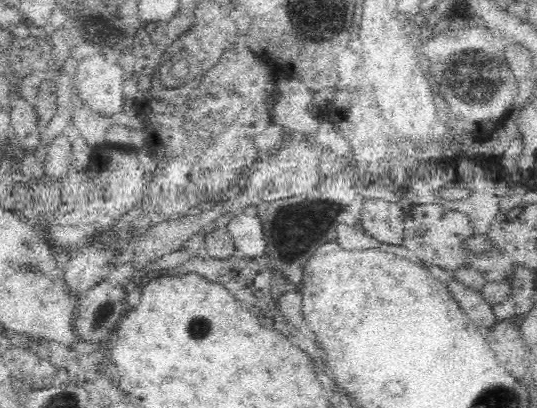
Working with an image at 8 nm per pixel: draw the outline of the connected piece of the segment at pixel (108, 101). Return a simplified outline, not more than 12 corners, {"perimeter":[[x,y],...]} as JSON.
{"perimeter":[[79,57],[77,87],[102,116],[125,108],[125,70]]}

